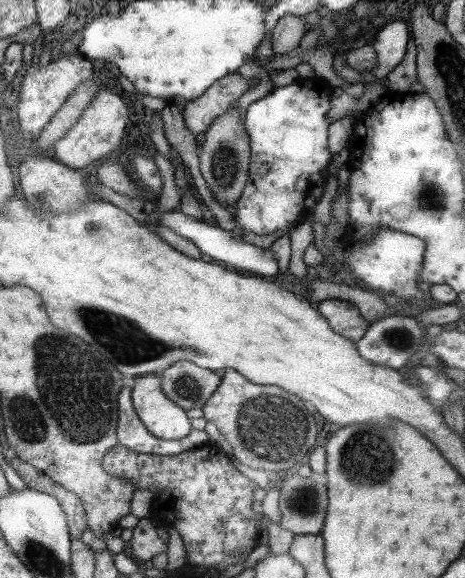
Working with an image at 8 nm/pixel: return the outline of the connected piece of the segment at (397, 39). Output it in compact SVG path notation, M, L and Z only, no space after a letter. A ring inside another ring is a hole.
M392 21L386 24L376 35L372 45L377 56L373 76L383 80L404 57L406 44L410 40L409 32L403 21Z

